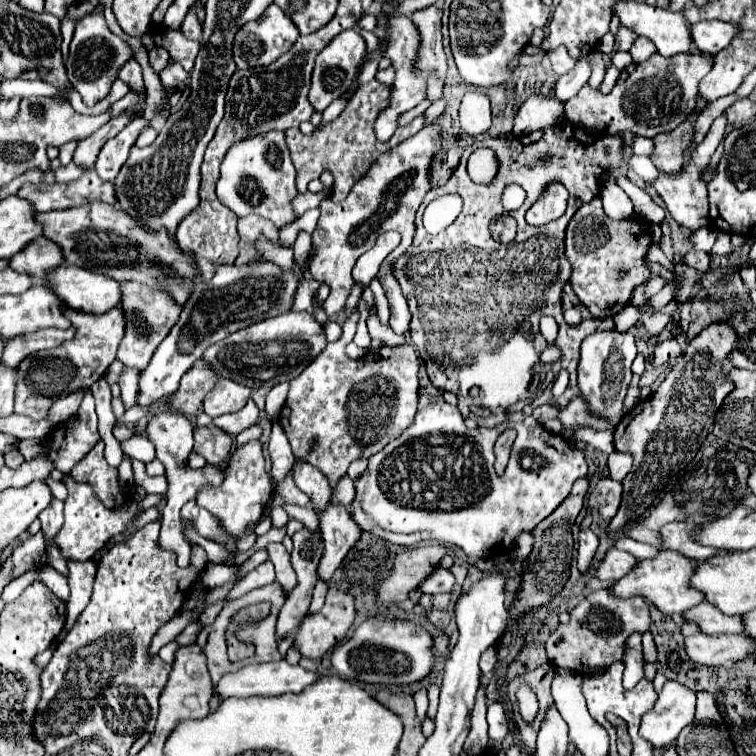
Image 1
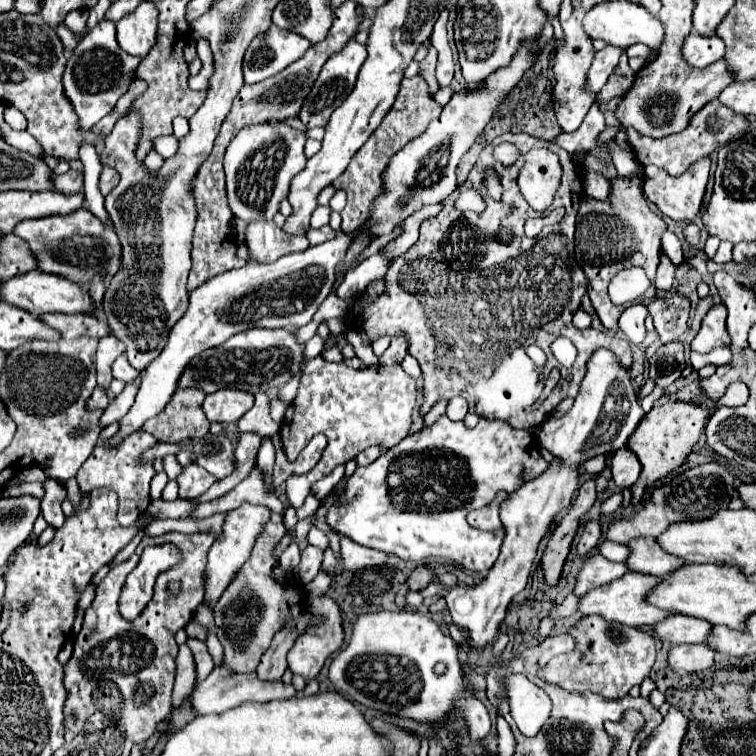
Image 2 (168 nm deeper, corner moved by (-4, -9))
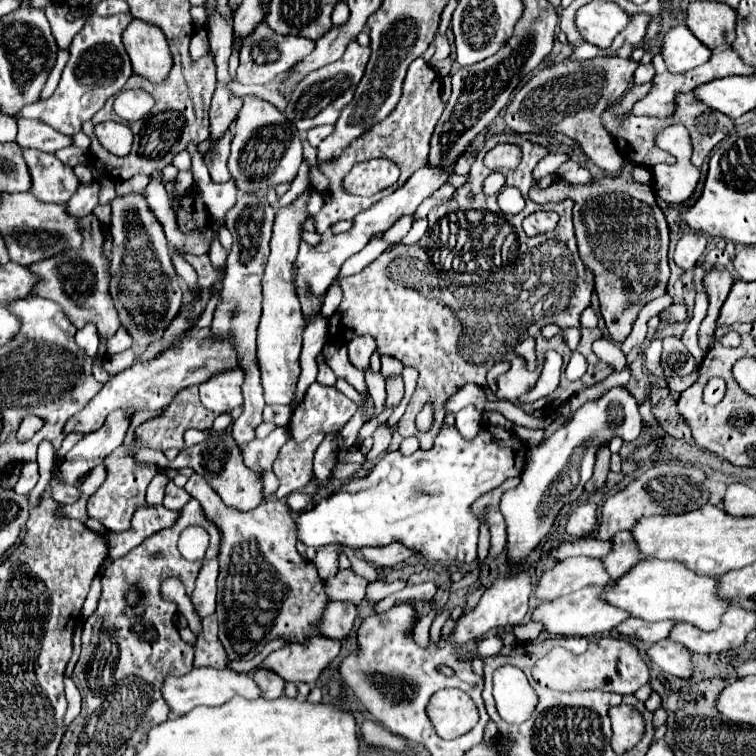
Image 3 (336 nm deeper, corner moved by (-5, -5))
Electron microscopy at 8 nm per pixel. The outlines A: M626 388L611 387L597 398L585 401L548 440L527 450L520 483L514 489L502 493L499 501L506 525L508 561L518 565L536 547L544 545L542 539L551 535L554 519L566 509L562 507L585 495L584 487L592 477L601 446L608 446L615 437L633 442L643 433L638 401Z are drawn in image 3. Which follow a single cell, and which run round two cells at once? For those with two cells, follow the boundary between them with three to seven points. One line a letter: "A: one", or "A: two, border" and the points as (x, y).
A: one

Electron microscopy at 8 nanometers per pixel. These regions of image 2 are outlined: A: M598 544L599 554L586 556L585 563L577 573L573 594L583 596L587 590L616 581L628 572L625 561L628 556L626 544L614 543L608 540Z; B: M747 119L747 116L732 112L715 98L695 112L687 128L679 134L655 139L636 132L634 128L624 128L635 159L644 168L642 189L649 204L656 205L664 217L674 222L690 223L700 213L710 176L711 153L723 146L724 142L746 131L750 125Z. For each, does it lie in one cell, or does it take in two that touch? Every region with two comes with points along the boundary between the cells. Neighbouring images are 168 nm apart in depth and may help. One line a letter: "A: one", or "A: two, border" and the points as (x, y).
A: two, border (599, 554), (602, 554), (608, 560), (624, 562)
B: two, border (708, 158), (697, 160), (685, 172), (675, 176), (655, 164), (643, 167)

